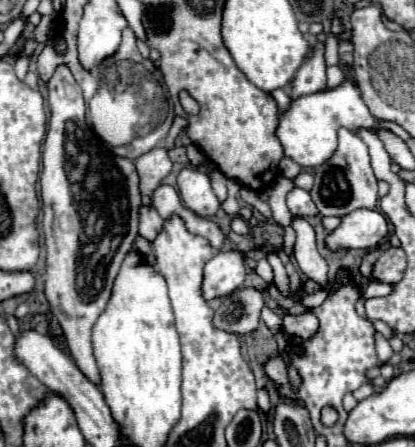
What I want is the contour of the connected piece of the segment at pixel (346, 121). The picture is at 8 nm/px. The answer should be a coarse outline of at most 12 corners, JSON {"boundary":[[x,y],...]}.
{"boundary":[[356,80],[292,100],[276,134],[304,168],[378,120]]}

